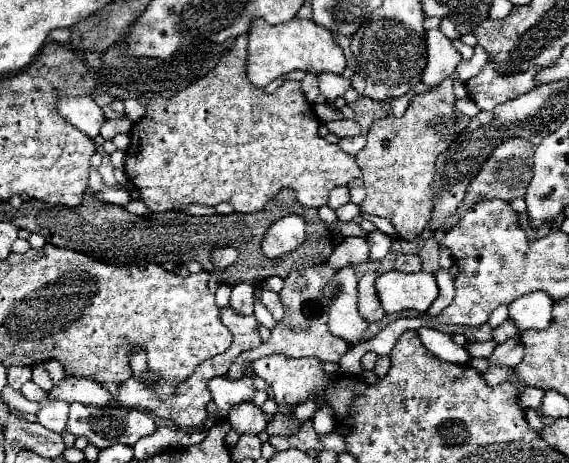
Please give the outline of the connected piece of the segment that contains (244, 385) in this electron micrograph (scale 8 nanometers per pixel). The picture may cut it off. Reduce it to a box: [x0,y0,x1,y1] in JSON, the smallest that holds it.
[203,376,257,433]

